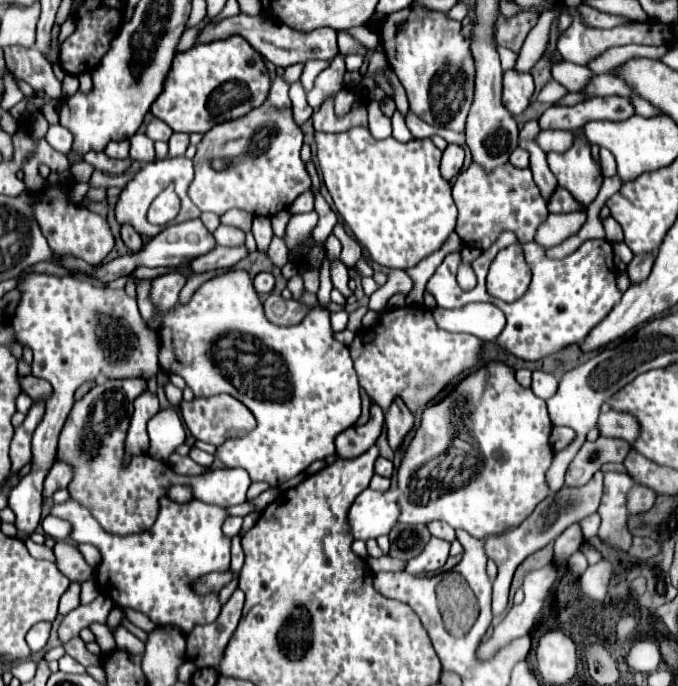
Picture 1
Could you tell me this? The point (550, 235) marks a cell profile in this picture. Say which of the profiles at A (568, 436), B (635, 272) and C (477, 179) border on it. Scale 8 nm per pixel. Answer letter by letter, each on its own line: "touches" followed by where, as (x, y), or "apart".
A: apart
B: apart
C: touches (539, 226)

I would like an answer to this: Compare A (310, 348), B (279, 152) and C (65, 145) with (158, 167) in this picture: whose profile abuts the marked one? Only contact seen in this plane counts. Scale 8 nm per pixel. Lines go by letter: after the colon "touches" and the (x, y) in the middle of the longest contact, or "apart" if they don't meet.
A: apart
B: touches (189, 186)
C: apart

